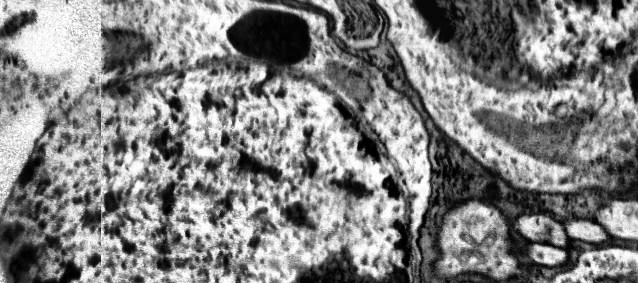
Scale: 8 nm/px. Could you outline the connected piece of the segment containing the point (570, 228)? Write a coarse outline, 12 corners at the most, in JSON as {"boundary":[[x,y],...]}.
{"boundary":[[568,220],[572,240],[604,244],[610,234],[594,220]]}

